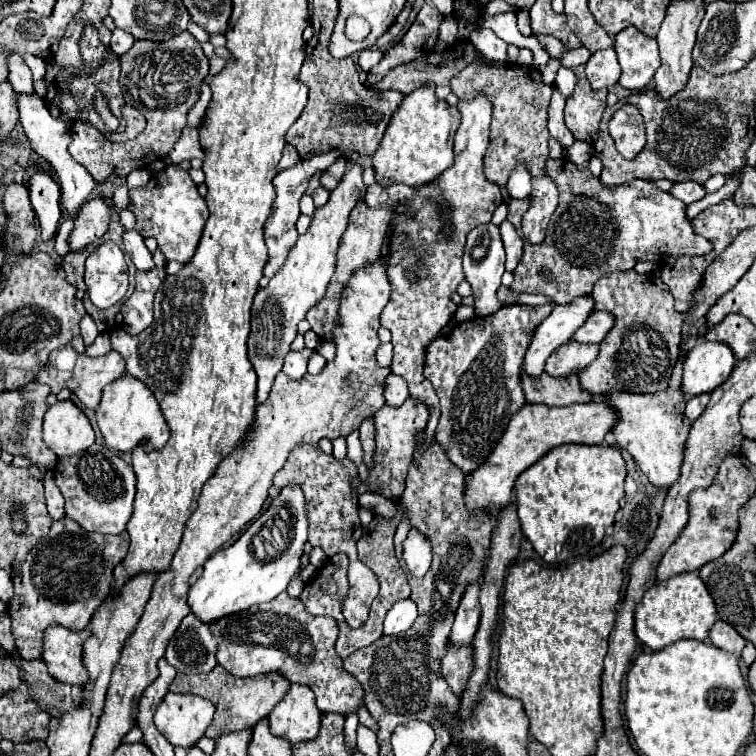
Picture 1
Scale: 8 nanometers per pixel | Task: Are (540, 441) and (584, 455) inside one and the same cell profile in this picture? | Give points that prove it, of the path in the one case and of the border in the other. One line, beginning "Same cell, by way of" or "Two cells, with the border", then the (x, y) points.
Two cells, with the border (520, 475), (557, 446), (562, 446), (563, 444), (589, 446), (604, 444)

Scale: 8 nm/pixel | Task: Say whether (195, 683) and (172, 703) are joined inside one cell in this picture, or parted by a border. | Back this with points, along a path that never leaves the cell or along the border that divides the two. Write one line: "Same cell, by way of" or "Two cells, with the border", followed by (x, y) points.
Two cells, with the border (170, 691), (174, 693), (195, 694), (195, 696), (210, 700), (215, 705), (214, 720), (209, 728), (207, 728), (205, 735)

